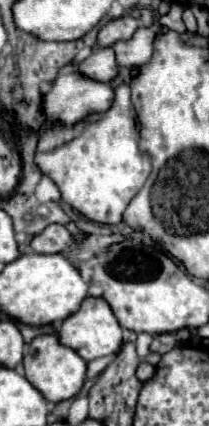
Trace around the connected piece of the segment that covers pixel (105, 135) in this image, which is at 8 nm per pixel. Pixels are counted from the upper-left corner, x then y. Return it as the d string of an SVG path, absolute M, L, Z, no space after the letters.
M126 84L116 87L115 95L124 95L124 100L115 100L113 106L97 120L85 122L81 134L73 140L55 146L57 138L51 134L51 126L45 126L39 132L39 146L35 154L37 168L57 184L67 204L71 204L89 220L101 224L119 224L125 206L137 194L137 190L141 190L147 176L151 174L149 158L137 148L139 132L135 110L129 94L123 93L130 92L128 87Z

